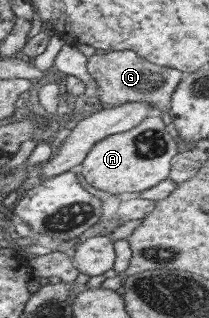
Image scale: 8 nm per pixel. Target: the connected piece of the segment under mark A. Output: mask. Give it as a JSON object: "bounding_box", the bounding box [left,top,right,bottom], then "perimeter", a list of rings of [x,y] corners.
{"bounding_box":[77,114,177,193],"perimeter":[[[159,114],[144,118],[136,127],[114,133],[99,140],[84,156],[79,163],[77,171],[84,177],[84,181],[100,189],[100,192],[113,193],[138,193],[148,189],[170,177],[169,167],[171,157],[177,153],[174,137],[168,134],[169,125]]]}

